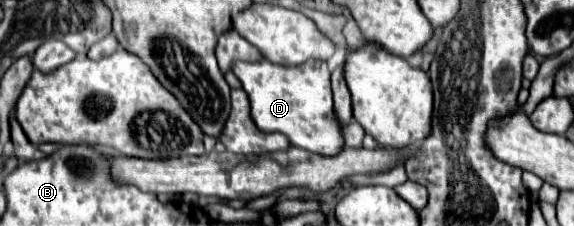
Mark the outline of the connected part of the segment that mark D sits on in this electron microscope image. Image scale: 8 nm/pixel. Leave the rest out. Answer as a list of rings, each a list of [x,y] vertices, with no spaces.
[[[266,59],[258,63],[236,61],[232,71],[248,93],[252,119],[262,131],[284,133],[292,145],[316,155],[332,157],[344,149],[344,127],[334,113],[330,69],[324,61],[306,61],[300,67],[282,67]]]

